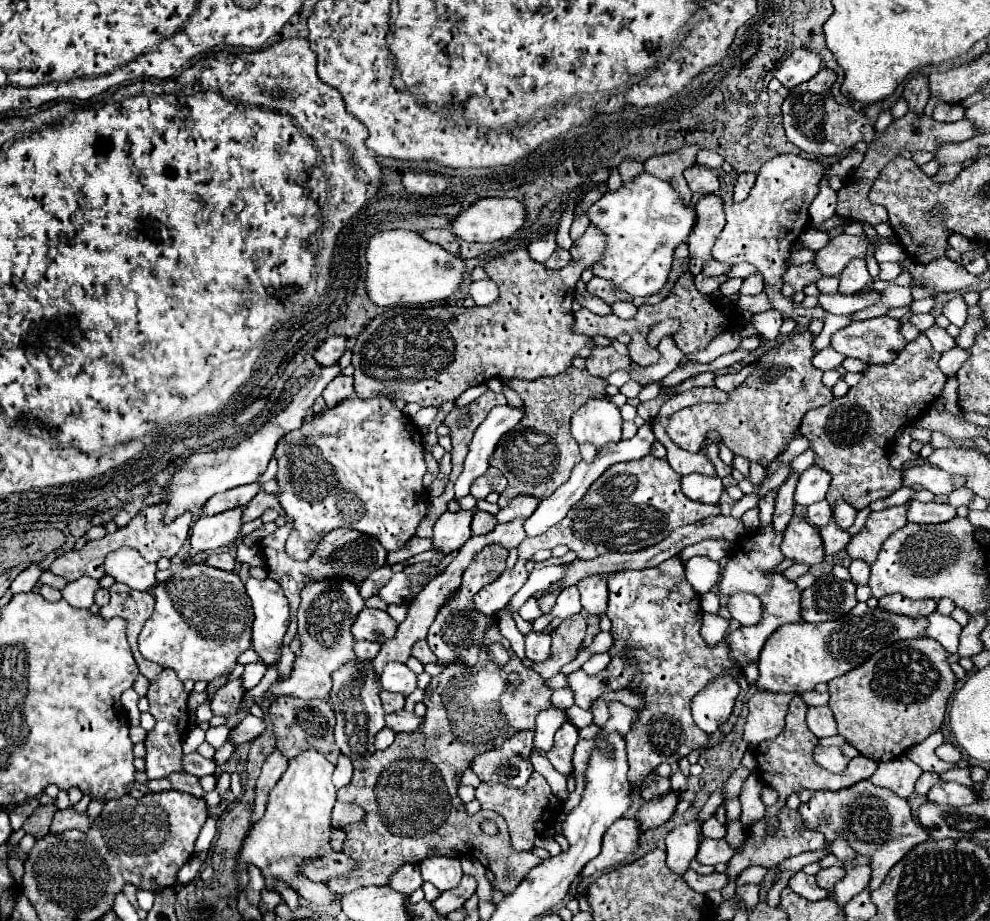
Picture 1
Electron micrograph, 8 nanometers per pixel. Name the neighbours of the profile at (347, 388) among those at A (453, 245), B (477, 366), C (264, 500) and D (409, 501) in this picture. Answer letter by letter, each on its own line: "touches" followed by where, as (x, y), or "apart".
A: apart
B: touches (353, 386)
C: apart
D: touches (341, 402)

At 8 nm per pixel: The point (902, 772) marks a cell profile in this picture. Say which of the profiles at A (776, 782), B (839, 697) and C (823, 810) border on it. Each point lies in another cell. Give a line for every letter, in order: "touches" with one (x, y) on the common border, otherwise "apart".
A: touches (875, 770)
B: touches (892, 759)
C: touches (888, 788)

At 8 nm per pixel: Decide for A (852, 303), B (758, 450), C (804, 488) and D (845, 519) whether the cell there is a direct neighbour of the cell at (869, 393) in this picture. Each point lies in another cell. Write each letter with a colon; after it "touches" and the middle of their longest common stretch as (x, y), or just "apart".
A: apart
B: touches (812, 409)
C: touches (829, 475)
D: touches (847, 503)

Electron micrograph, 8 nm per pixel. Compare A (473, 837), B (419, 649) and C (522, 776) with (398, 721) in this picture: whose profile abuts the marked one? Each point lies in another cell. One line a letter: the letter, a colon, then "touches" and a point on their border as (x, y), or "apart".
A: touches (413, 731)
B: apart
C: apart

